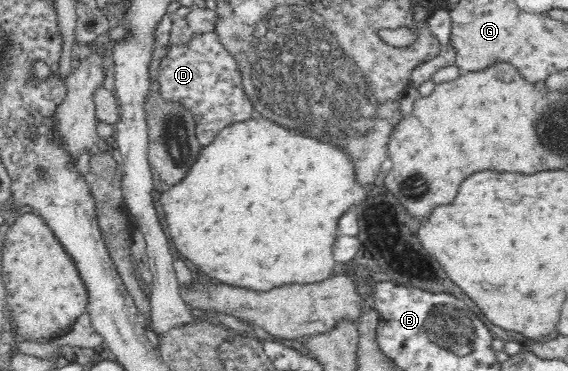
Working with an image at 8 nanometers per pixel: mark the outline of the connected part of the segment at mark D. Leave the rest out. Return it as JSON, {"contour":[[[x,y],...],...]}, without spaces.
{"contour":[[[213,30],[204,33],[193,33],[188,41],[172,46],[167,54],[159,62],[157,84],[159,85],[158,95],[165,103],[177,104],[193,115],[195,121],[195,138],[197,143],[203,147],[213,144],[215,138],[223,128],[238,121],[249,120],[253,114],[252,102],[249,101],[242,84],[242,74],[237,59],[232,52],[219,39],[218,34]]]}

